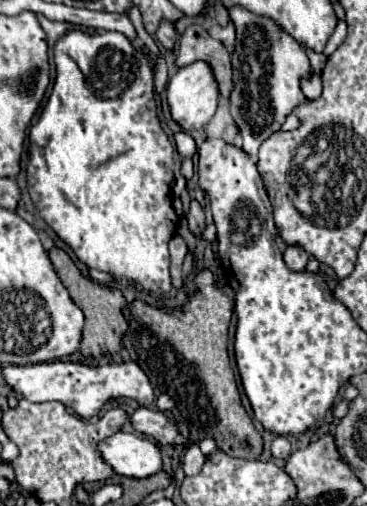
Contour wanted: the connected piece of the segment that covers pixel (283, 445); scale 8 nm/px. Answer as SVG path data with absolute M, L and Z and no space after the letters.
M278 435L272 441L272 455L274 455L274 459L288 459L290 457L290 441L284 435Z

